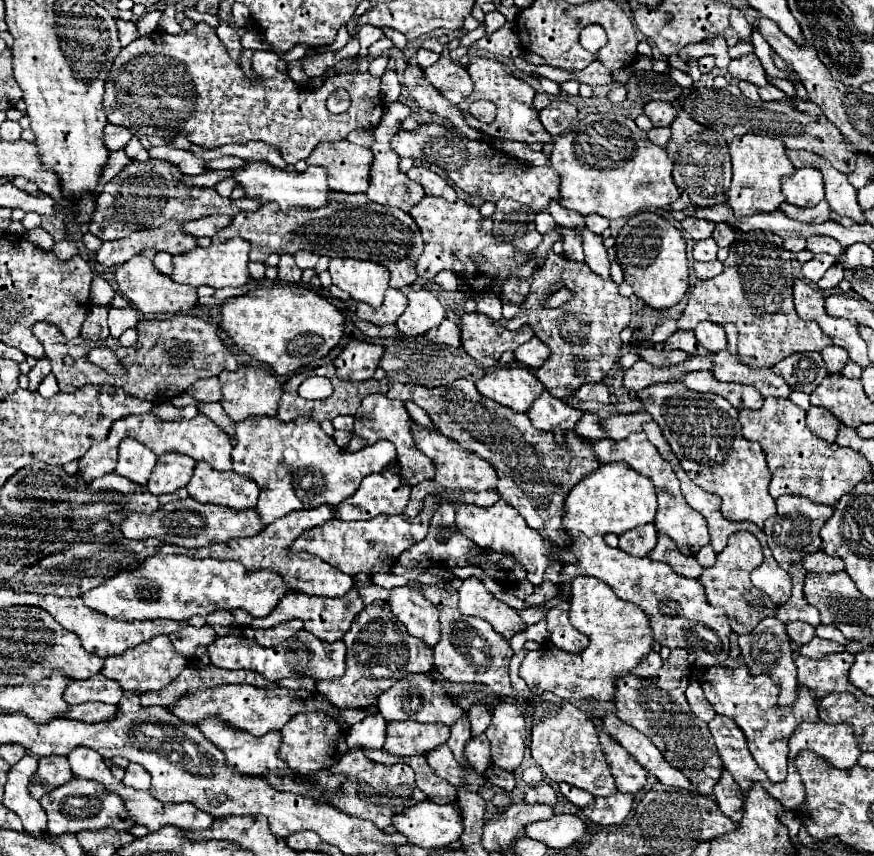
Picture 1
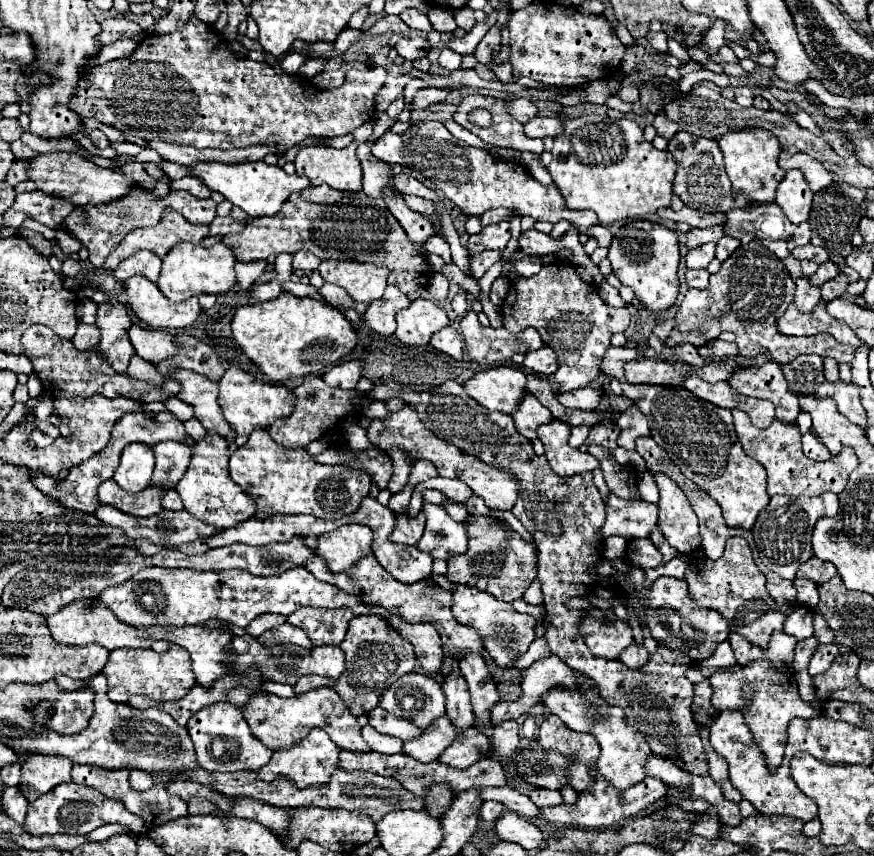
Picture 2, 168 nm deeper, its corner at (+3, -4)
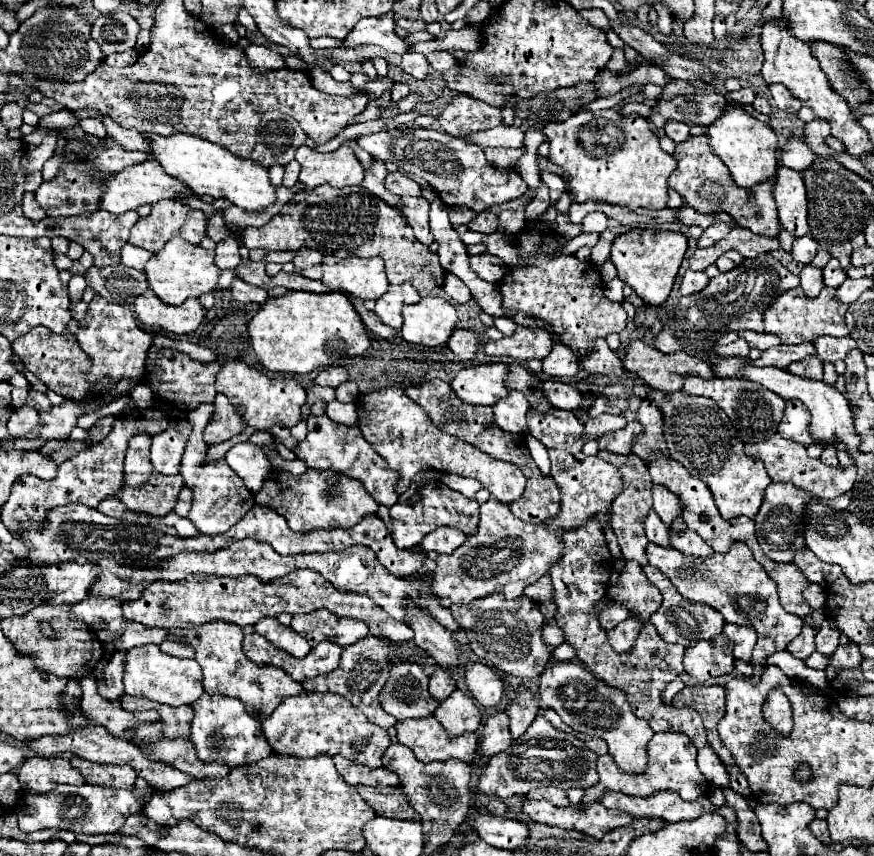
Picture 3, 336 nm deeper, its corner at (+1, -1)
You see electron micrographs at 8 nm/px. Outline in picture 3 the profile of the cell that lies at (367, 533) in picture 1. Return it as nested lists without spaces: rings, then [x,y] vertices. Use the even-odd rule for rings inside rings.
[[[432,481],[428,485],[424,485],[420,499],[416,503],[396,503],[394,507],[390,507],[390,515],[392,515],[392,535],[394,535],[394,543],[400,549],[408,549],[414,545],[420,545],[422,539],[432,533],[436,527],[454,527],[460,529],[466,537],[476,533],[480,515],[478,515],[478,503],[476,499],[468,499],[462,493],[446,487],[440,481]]]

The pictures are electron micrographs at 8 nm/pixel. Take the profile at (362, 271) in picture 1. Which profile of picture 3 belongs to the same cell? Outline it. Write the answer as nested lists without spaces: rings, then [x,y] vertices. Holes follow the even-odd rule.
[[[324,257],[320,281],[332,291],[352,293],[358,299],[376,301],[388,291],[384,261],[380,257],[372,259]]]

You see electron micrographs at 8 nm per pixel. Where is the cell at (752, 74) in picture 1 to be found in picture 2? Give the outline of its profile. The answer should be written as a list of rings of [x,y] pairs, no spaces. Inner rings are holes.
[[[720,48],[718,54],[710,56],[710,60],[712,60],[712,62],[722,62],[722,60],[724,60],[724,62],[728,62],[728,64],[740,64],[740,58],[738,58],[732,50],[728,50],[728,48],[724,48],[724,50]]]

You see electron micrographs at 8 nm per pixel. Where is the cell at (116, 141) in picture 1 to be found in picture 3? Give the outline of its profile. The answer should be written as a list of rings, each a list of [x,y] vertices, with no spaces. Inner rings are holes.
[[[80,119],[78,125],[80,125],[88,135],[94,135],[94,137],[98,137],[98,139],[102,139],[102,137],[106,135],[104,125],[102,125],[100,119]]]

